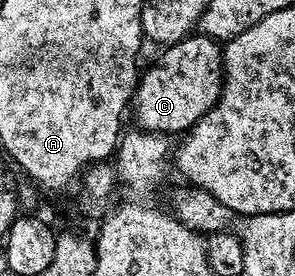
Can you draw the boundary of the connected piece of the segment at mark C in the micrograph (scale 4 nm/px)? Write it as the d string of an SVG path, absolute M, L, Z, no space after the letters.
M191 34L176 42L168 45L155 64L148 69L145 68L138 77L136 87L132 93L131 114L135 116L134 124L140 131L157 132L160 134L178 134L188 131L192 125L200 120L213 105L219 100L222 88L221 65L222 49L220 45L202 34Z

